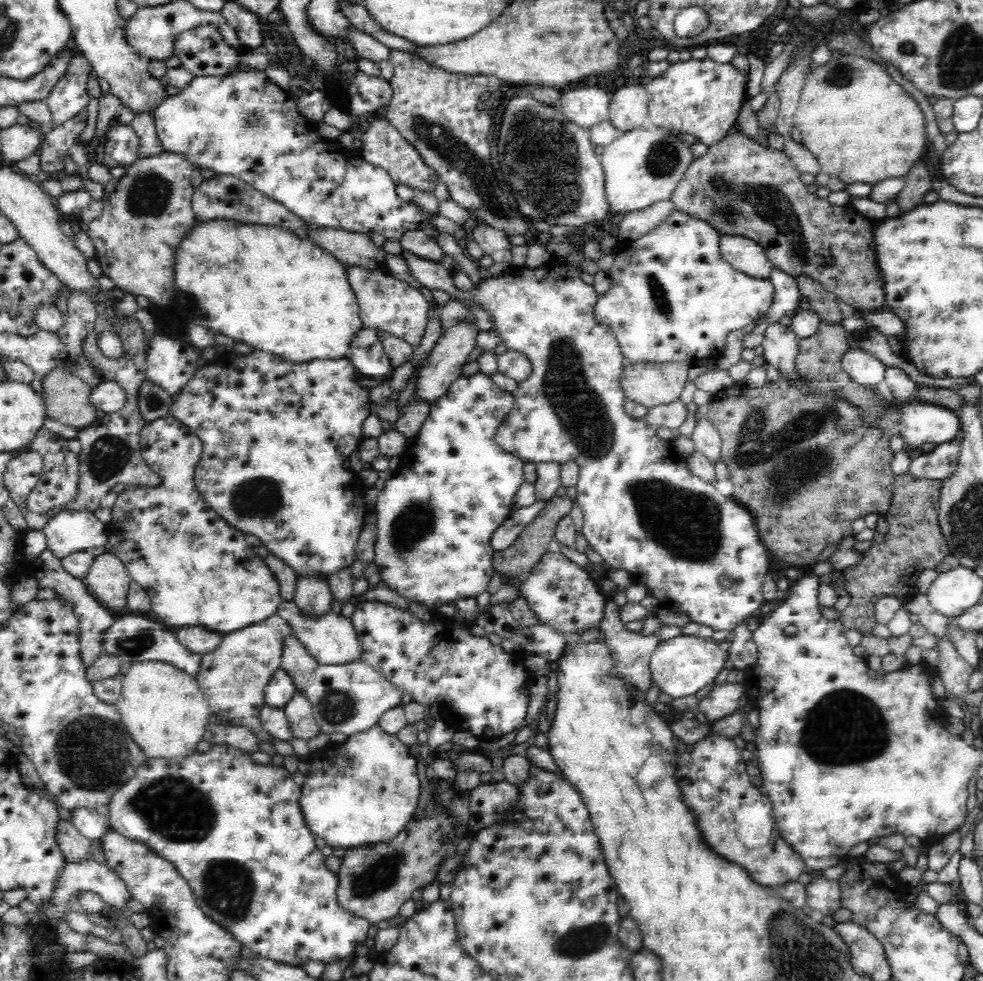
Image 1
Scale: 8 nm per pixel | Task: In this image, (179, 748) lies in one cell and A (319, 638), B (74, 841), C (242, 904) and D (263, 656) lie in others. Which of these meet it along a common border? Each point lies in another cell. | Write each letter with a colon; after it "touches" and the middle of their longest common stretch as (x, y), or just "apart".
A: apart
B: apart
C: touches (172, 758)
D: touches (204, 697)

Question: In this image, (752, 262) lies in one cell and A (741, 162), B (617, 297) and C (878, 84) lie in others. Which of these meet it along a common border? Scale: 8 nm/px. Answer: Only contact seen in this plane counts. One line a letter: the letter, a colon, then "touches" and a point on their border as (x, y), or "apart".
A: touches (753, 240)
B: touches (732, 265)
C: apart

